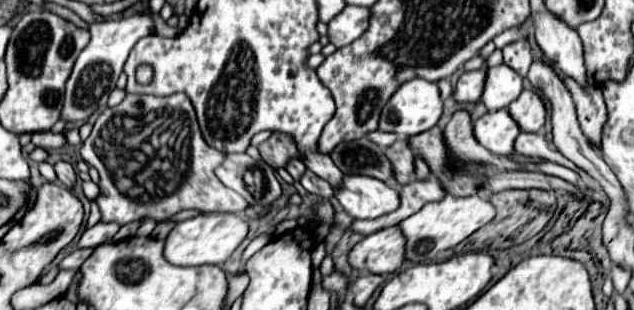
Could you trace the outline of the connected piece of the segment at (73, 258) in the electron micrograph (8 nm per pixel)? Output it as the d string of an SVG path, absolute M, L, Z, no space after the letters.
M82 248L82 250L76 250L76 252L68 254L68 256L60 262L60 270L66 270L66 268L78 268L78 266L82 266L82 262L90 256L90 252L94 252L94 248Z

